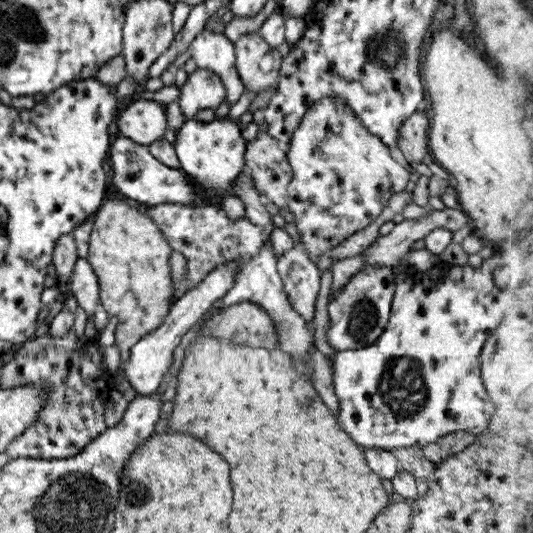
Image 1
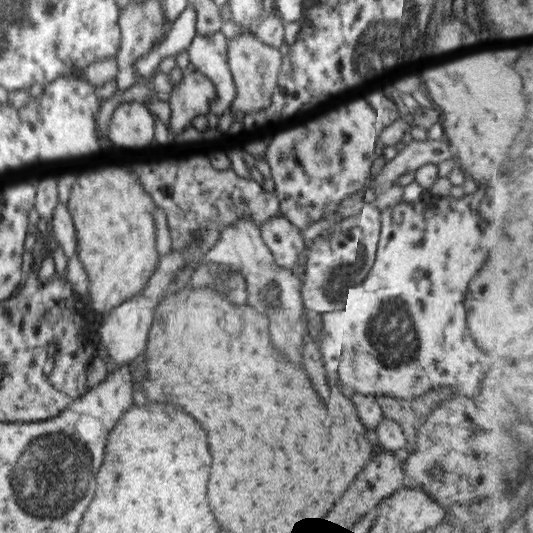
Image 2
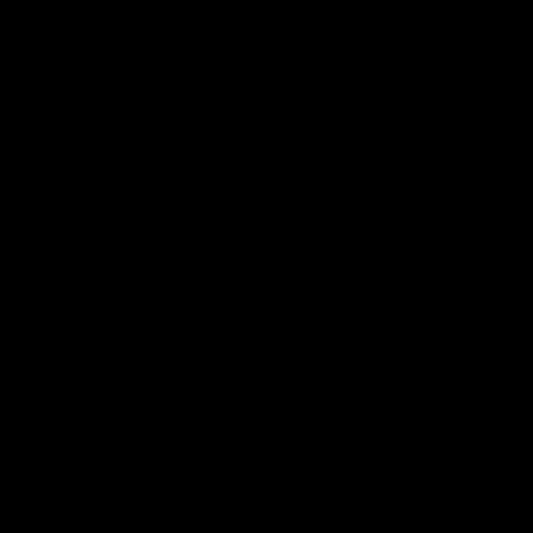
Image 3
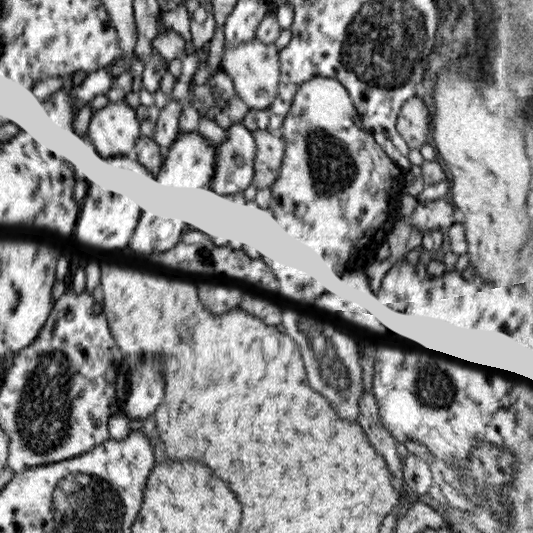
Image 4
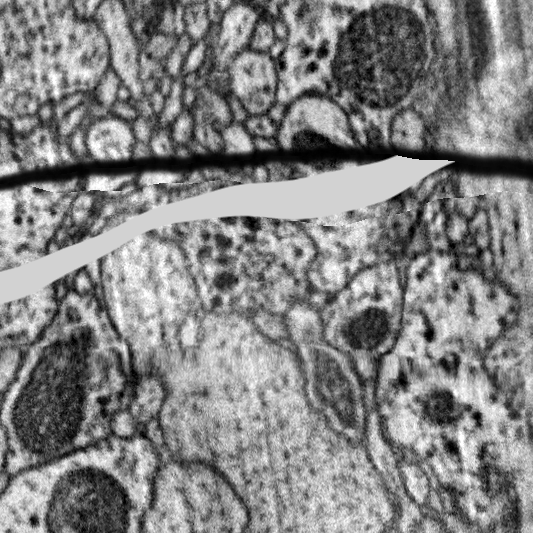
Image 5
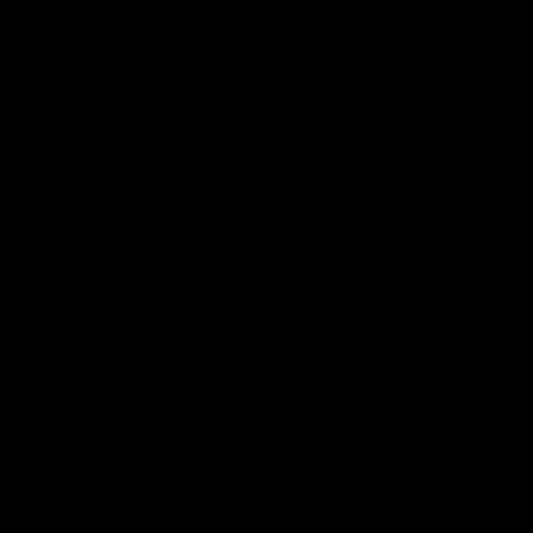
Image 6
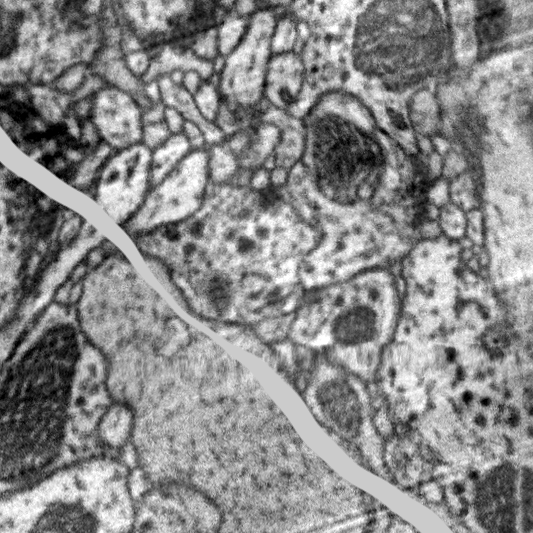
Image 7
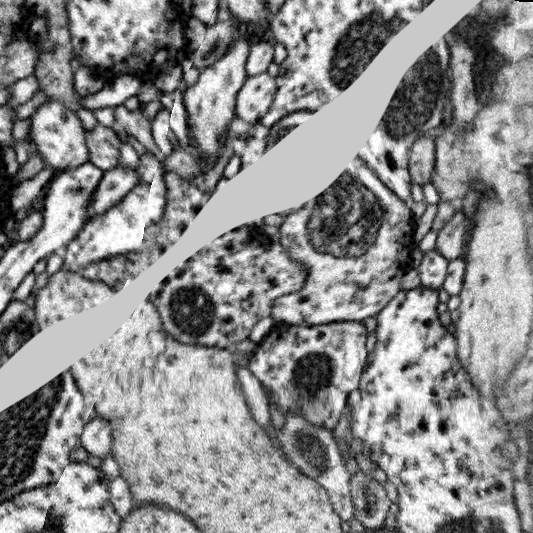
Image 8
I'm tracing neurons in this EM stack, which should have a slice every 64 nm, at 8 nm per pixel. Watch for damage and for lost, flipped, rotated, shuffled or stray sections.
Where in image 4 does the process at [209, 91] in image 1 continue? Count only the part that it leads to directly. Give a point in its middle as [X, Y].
[167, 129]

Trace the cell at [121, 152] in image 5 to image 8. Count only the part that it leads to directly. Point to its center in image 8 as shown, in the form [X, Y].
[54, 132]

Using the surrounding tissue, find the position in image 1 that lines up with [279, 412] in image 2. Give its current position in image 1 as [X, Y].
[300, 446]

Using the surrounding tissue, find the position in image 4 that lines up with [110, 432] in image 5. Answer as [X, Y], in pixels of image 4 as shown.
[105, 437]

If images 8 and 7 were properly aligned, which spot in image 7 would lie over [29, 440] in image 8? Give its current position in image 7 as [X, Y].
[50, 419]

